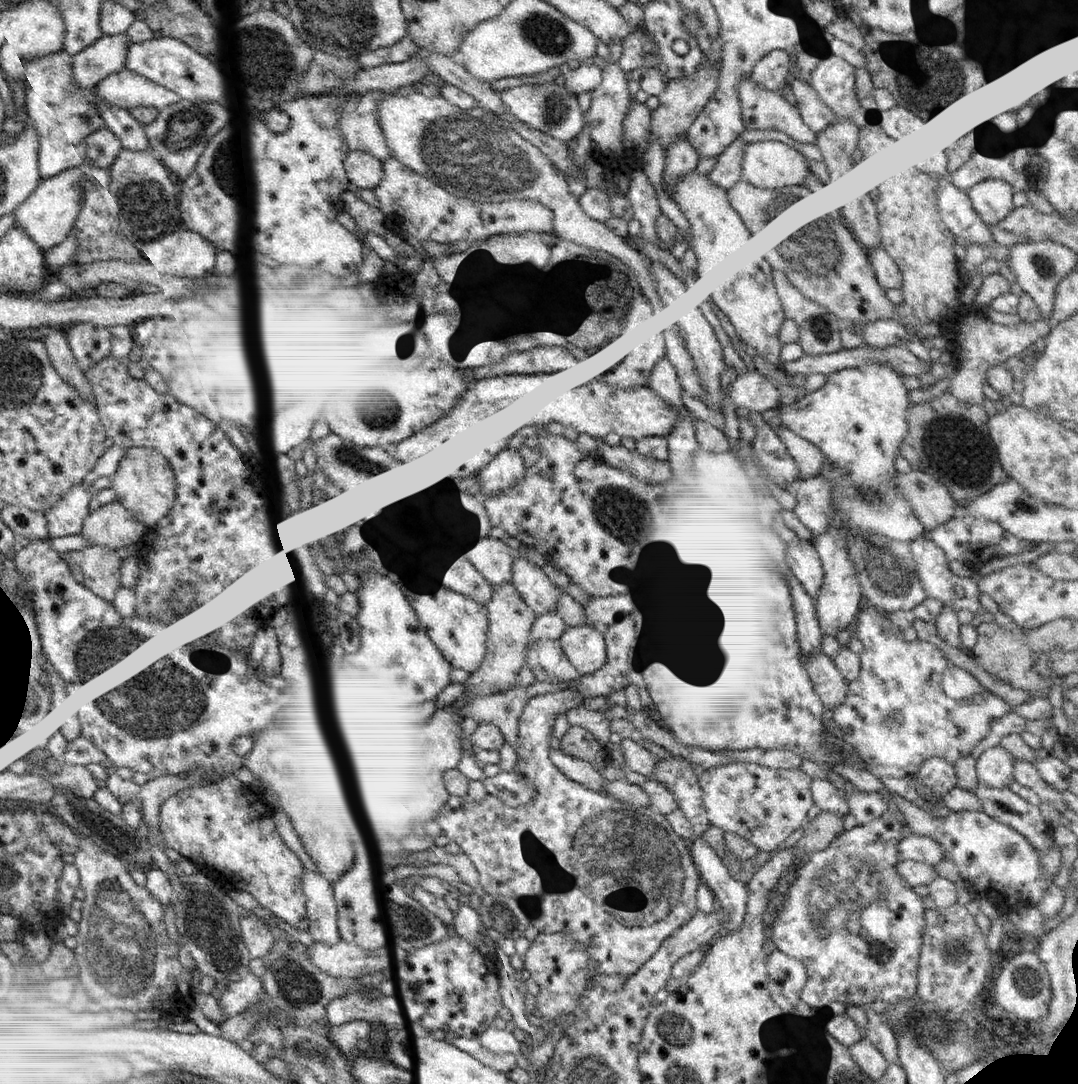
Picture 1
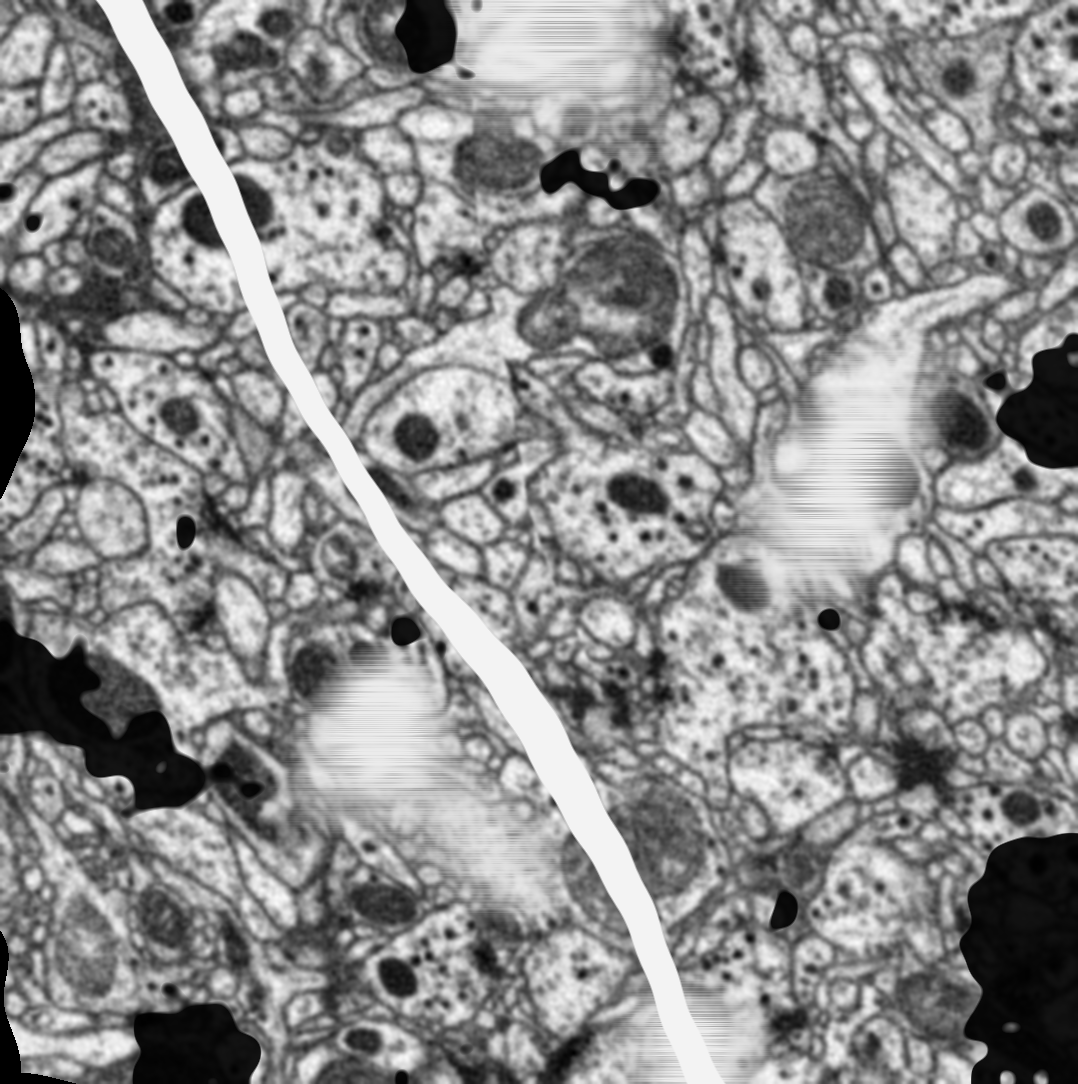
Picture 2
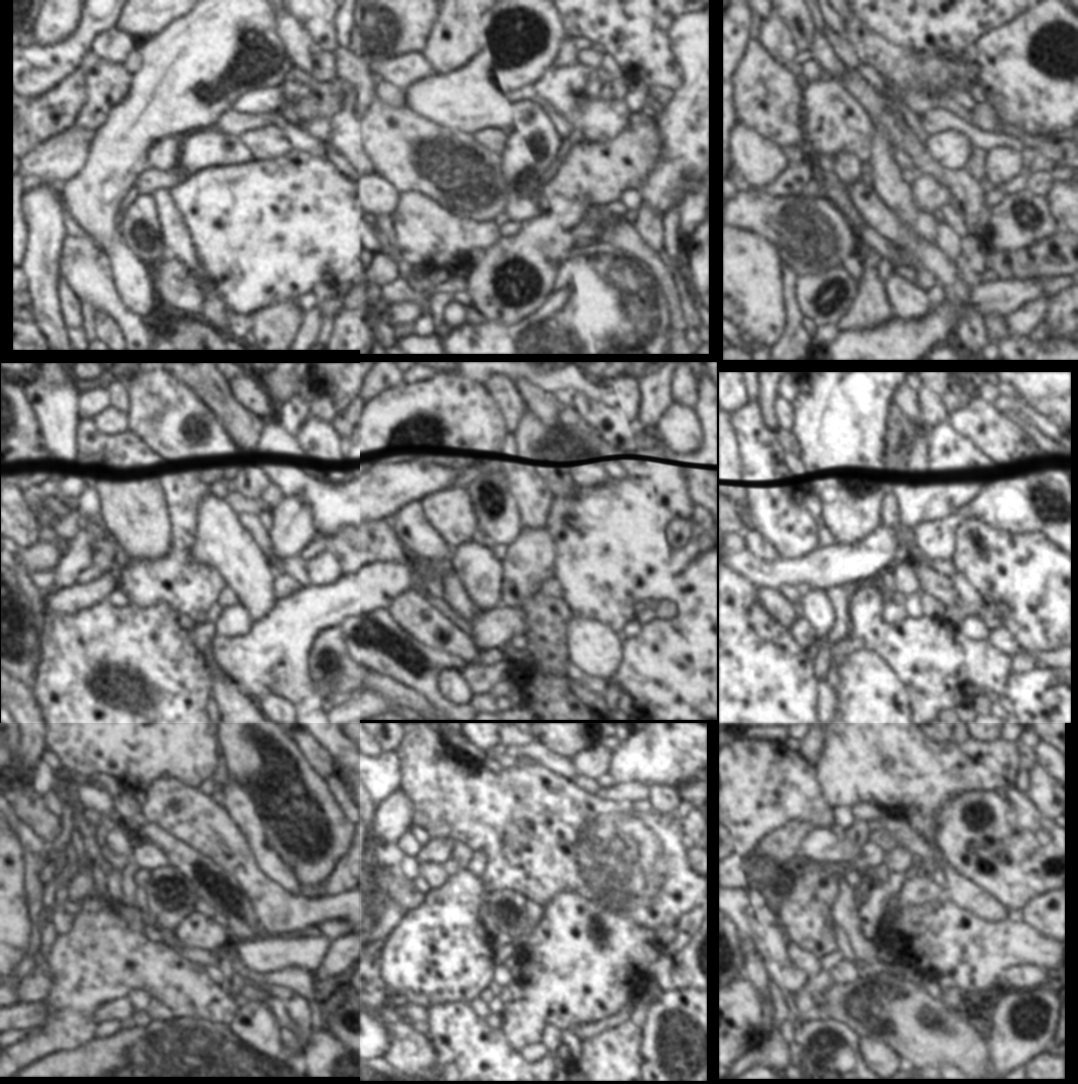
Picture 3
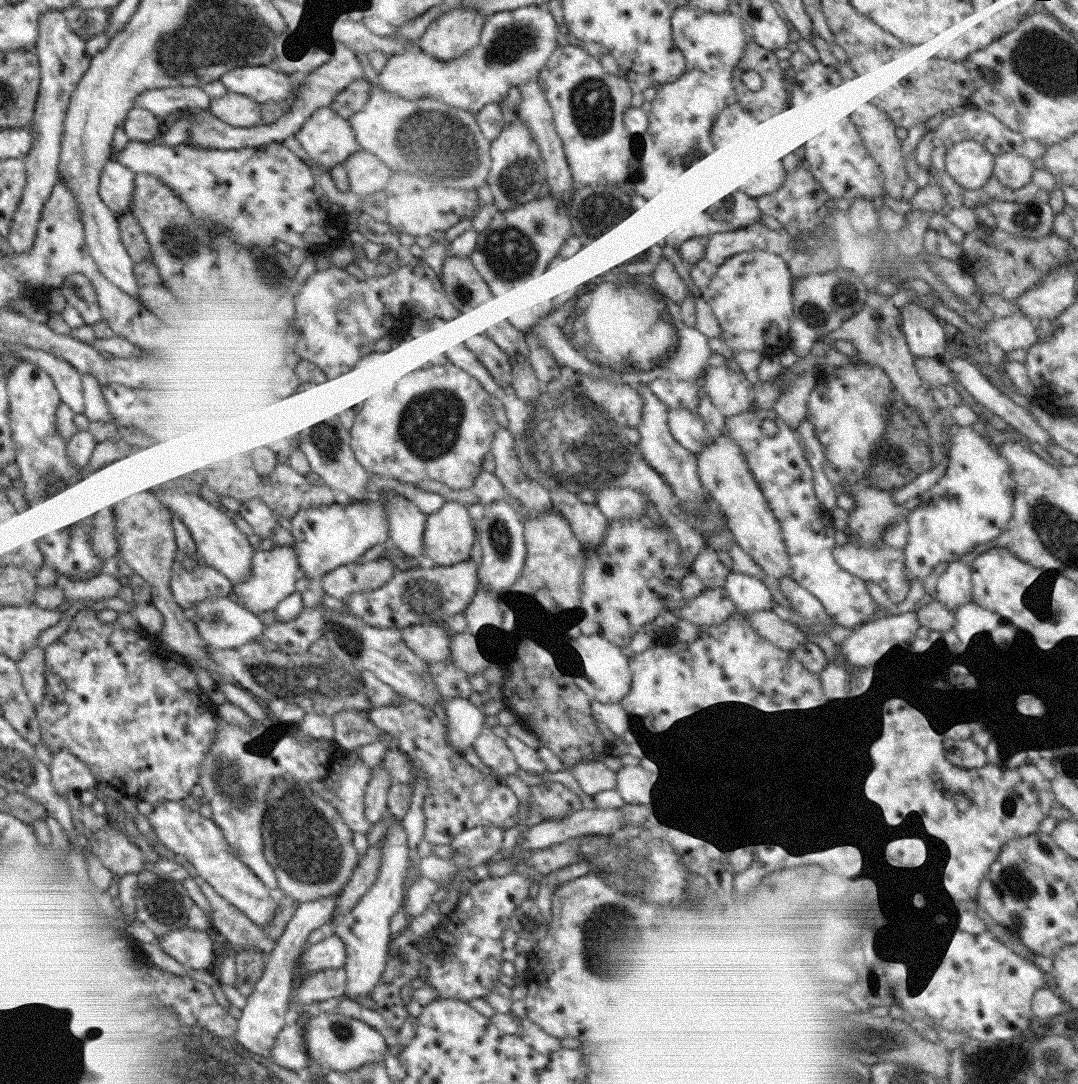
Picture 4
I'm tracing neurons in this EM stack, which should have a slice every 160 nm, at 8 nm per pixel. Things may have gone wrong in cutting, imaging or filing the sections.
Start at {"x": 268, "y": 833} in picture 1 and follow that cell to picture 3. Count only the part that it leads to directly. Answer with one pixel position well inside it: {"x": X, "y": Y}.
{"x": 189, "y": 815}

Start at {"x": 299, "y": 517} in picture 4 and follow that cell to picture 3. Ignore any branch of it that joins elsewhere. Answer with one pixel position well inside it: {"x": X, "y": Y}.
{"x": 167, "y": 417}

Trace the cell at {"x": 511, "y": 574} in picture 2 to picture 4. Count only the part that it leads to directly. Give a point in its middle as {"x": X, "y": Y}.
{"x": 484, "y": 616}

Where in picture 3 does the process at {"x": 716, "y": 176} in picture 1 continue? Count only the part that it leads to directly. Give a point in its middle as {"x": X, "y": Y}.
{"x": 693, "y": 211}

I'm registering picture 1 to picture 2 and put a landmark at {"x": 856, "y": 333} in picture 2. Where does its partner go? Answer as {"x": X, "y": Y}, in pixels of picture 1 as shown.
{"x": 846, "y": 356}

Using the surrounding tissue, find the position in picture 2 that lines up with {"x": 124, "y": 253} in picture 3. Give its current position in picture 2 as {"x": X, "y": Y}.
{"x": 92, "y": 262}

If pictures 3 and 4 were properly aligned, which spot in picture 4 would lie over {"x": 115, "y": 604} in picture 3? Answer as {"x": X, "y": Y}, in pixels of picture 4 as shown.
{"x": 114, "y": 607}

